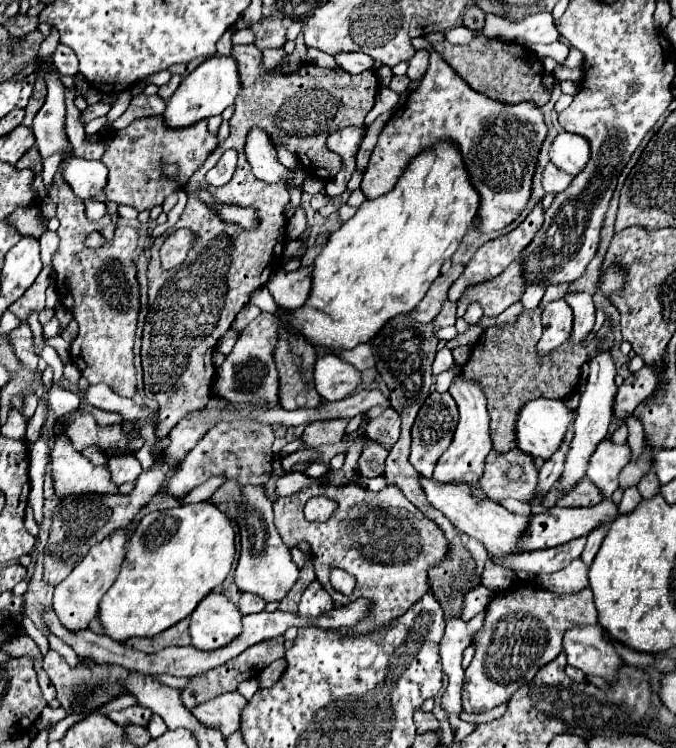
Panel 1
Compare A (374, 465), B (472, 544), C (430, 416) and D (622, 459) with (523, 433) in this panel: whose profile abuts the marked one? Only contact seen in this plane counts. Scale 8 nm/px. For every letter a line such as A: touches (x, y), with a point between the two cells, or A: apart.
A: apart
B: apart
C: apart
D: apart

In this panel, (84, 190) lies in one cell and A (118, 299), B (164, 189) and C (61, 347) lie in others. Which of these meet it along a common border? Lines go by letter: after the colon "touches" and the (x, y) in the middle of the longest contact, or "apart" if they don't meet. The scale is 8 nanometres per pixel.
A: touches (70, 187)
B: touches (107, 176)
C: apart

